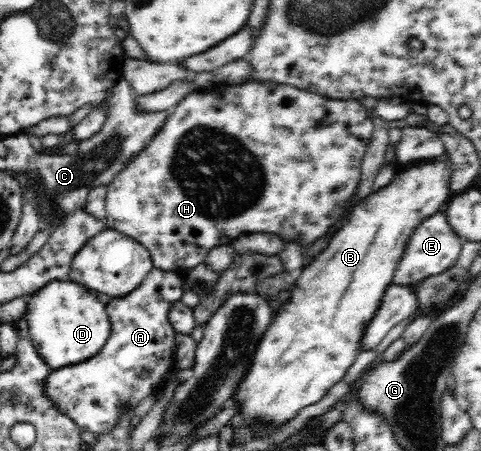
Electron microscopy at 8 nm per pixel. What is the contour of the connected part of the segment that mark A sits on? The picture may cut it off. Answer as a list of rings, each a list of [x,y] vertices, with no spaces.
[[[154,267],[136,290],[122,297],[112,297],[105,304],[112,323],[110,338],[106,340],[106,345],[92,359],[50,372],[44,380],[43,396],[51,402],[56,411],[68,417],[82,431],[94,434],[109,431],[120,418],[120,412],[124,412],[124,406],[135,408],[149,392],[156,387],[165,386],[164,375],[177,368],[174,357],[176,332],[167,319],[167,310],[181,298],[182,293],[183,271],[160,270]]]

